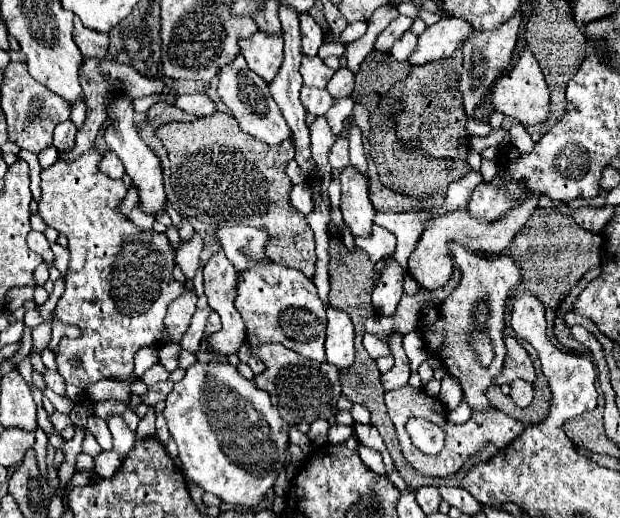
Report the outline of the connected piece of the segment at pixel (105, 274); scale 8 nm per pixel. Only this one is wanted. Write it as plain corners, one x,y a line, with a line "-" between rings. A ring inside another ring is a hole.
95,149
85,151
81,157
77,157
73,163
57,161
55,165
41,171
41,199
39,199
39,215
45,219
45,223
59,233
67,235
69,239
69,251
71,251
71,263
65,275
65,291
57,303
57,317
67,323
75,323
81,329
81,335
77,339
63,337
59,341
55,361
57,369
63,375
65,383
77,385
83,389
83,399
91,403
91,407
97,405
89,397
89,385
101,381
101,379
119,379
127,381
133,375
133,357
141,347
147,345
163,345
167,339
165,331
165,315
167,305
177,299
185,285
173,279
173,267
175,267
175,251
167,239
165,233
155,233
153,229
143,231
119,211
121,201
127,195
127,185
123,179
111,179
105,177
97,169
97,163
101,159
101,153
-
71,357
81,359
81,367
71,367

